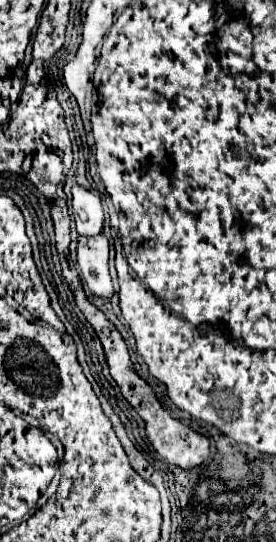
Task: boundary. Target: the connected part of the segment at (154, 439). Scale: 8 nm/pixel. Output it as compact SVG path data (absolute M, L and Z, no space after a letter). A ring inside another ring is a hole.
M75 296L75 302L79 306L79 310L85 314L85 318L89 320L89 324L95 328L101 344L103 344L103 350L105 350L105 356L107 356L107 364L109 364L109 372L113 376L113 380L119 384L125 400L139 412L139 416L147 422L147 436L153 444L153 448L171 464L187 470L187 468L197 468L201 466L207 458L209 458L209 440L201 434L197 434L195 430L191 430L189 426L181 424L179 420L175 420L159 402L159 398L155 396L155 392L151 390L151 386L139 378L139 374L135 372L135 366L129 358L129 350L127 350L127 344L123 342L121 334L117 332L117 328L105 318L103 312L99 312L89 300L87 296Z

